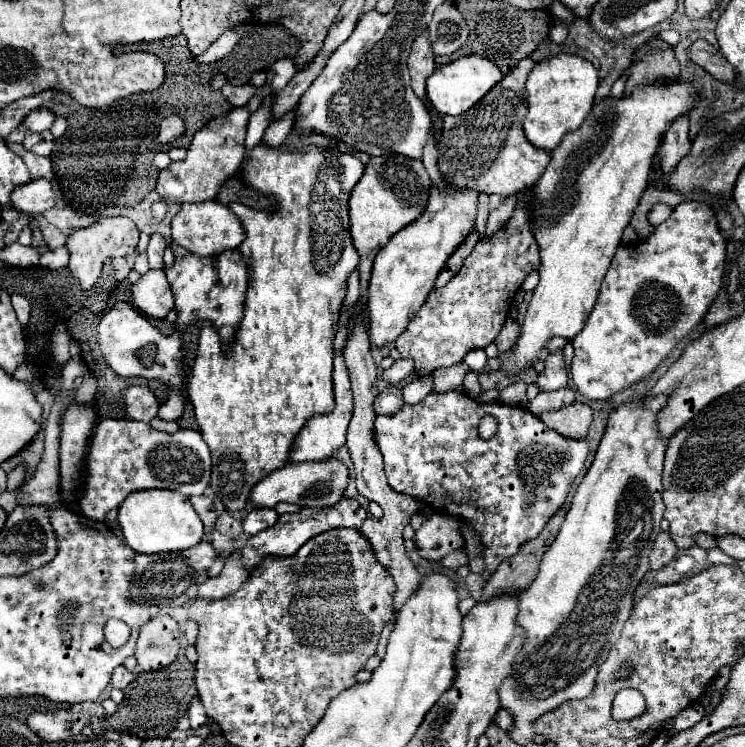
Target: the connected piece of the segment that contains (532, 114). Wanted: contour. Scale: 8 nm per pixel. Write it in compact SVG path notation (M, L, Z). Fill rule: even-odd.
M558 54L536 62L534 70L526 80L528 90L528 116L524 120L526 138L542 148L554 150L562 136L580 128L584 118L590 114L594 104L594 94L598 88L598 70L582 56Z

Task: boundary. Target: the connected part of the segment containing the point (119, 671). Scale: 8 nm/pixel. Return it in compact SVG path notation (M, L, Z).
M118 666L112 676L112 686L118 690L124 690L132 680L134 680L134 674L130 670L126 670L124 666Z

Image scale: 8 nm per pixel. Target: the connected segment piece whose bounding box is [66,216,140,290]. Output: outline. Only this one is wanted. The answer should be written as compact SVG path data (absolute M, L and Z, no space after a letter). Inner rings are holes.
M114 216L114 218L102 218L86 228L70 232L70 240L66 240L66 248L70 252L70 274L80 280L80 286L84 290L90 290L96 280L102 274L102 266L110 258L126 258L136 252L138 244L138 228L130 218L124 216Z

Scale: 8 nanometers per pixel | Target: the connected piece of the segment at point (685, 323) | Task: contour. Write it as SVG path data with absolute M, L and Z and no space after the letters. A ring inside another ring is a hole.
M682 202L674 208L674 212L670 214L670 218L666 222L662 222L656 232L646 238L644 242L636 244L636 246L620 246L616 250L616 256L608 268L608 274L602 282L602 288L600 288L600 294L598 294L598 300L596 300L596 306L590 314L590 318L586 320L582 332L578 332L574 338L572 338L572 344L574 344L574 360L572 360L572 378L574 378L574 384L576 384L576 390L586 396L586 398L592 398L592 400L608 400L610 396L618 394L622 388L628 388L630 384L642 380L644 376L648 376L664 358L666 354L704 318L704 314L708 312L710 304L714 302L720 286L722 286L722 274L724 274L724 258L726 258L726 238L720 234L720 228L718 228L718 222L716 222L716 214L712 210L710 204L706 202Z

